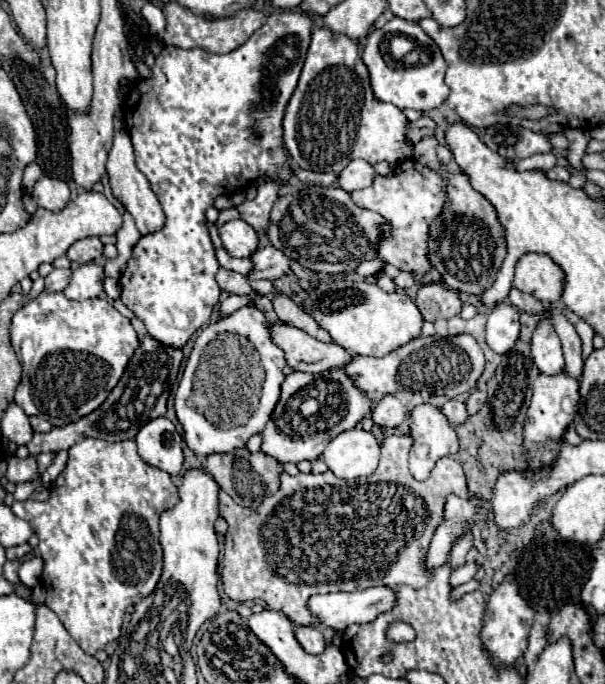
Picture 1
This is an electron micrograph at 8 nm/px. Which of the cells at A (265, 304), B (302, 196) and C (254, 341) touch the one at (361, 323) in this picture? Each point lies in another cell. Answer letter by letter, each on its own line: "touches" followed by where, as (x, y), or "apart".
A: apart
B: touches (336, 273)
C: apart

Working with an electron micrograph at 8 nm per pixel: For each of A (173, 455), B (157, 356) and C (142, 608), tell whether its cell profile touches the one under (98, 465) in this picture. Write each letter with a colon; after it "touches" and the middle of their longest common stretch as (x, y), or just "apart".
A: touches (150, 464)
B: touches (102, 439)
C: touches (142, 598)

